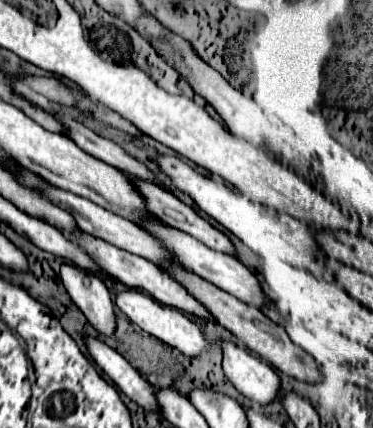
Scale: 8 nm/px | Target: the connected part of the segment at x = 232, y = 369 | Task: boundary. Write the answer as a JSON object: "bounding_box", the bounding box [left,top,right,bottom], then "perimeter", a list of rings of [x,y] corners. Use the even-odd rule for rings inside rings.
{"bounding_box":[219,339,279,405],"perimeter":[[[227,339],[219,345],[223,349],[223,371],[237,391],[259,405],[271,403],[279,391],[279,377],[271,365]]]}

